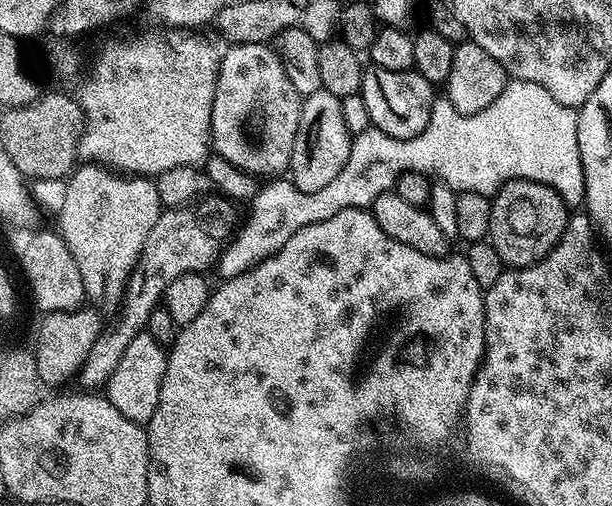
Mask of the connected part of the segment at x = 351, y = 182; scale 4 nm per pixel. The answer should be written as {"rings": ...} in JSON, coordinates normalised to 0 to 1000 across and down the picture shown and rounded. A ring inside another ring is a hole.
{"rings":[[[838,156],[827,166],[825,178],[815,188],[815,196],[809,196],[809,204],[802,204],[802,211],[796,211],[781,223],[753,223],[732,196],[709,198],[708,225],[698,243],[698,251],[691,251],[691,259],[672,275],[645,275],[639,267],[632,267],[626,259],[608,251],[582,265],[574,277],[574,298],[567,306],[567,322],[560,322],[560,338],[554,338],[554,346],[547,346],[547,354],[541,354],[541,362],[534,362],[534,370],[528,370],[521,377],[515,377],[513,381],[489,377],[489,370],[482,370],[477,356],[472,354],[435,356],[431,364],[422,372],[413,393],[405,399],[404,411],[407,411],[407,423],[402,425],[400,439],[397,439],[395,445],[392,439],[391,451],[382,458],[373,482],[359,494],[358,506],[353,510],[351,532],[355,524],[356,549],[366,551],[369,547],[391,543],[397,536],[408,532],[412,524],[422,524],[430,512],[449,504],[459,494],[462,480],[469,480],[469,472],[475,472],[475,464],[482,464],[482,457],[495,457],[495,449],[502,449],[508,441],[528,441],[528,433],[541,433],[541,425],[554,425],[554,417],[567,417],[569,413],[603,413],[605,409],[614,407],[618,393],[647,368],[650,344],[663,342],[665,338],[685,338],[696,346],[709,346],[708,342],[711,342],[714,346],[711,348],[712,352],[727,360],[729,366],[745,375],[747,381],[789,381],[804,385],[810,381],[820,366],[827,366],[827,362],[835,356],[861,354],[863,358],[879,358],[889,366],[899,366],[899,370],[922,393],[925,405],[931,409],[948,407],[956,395],[956,348],[953,346],[953,322],[946,306],[946,275],[943,273],[943,223],[926,213],[920,204],[908,200],[881,164]]]}

